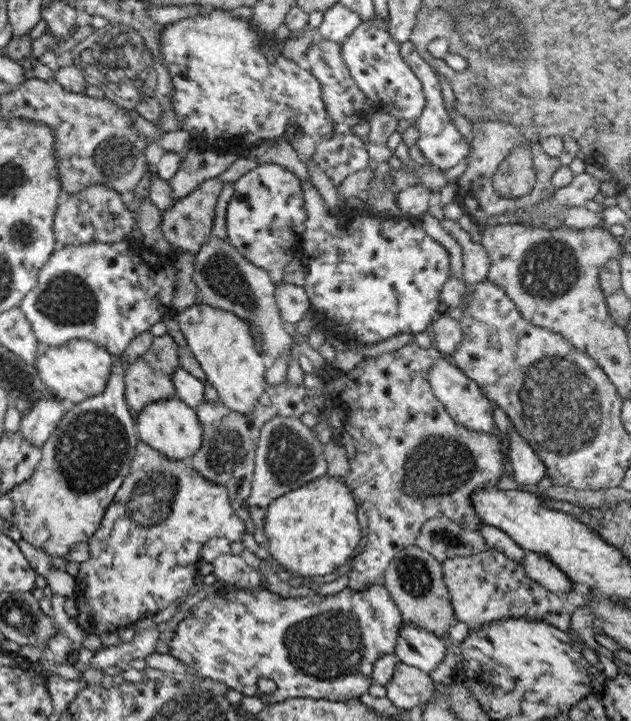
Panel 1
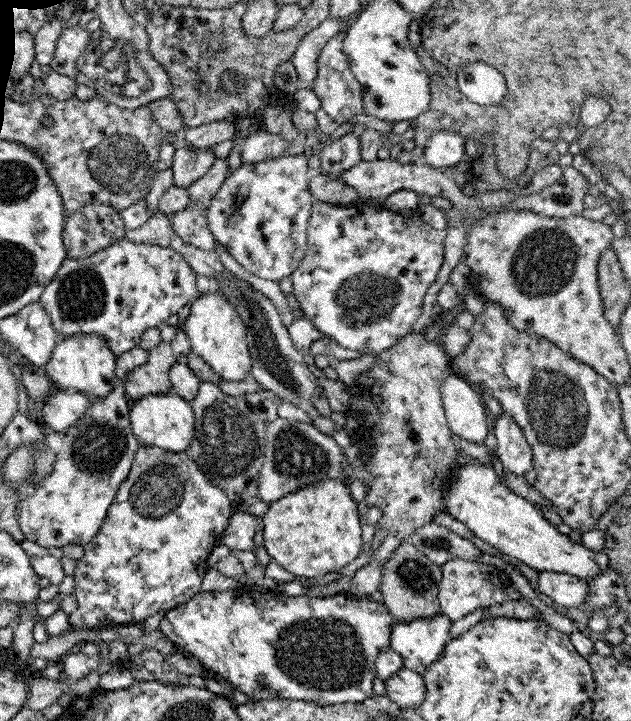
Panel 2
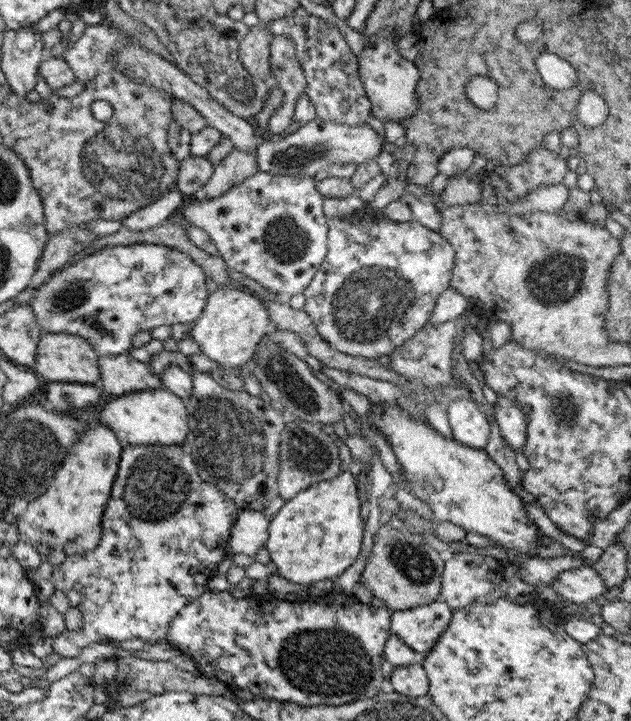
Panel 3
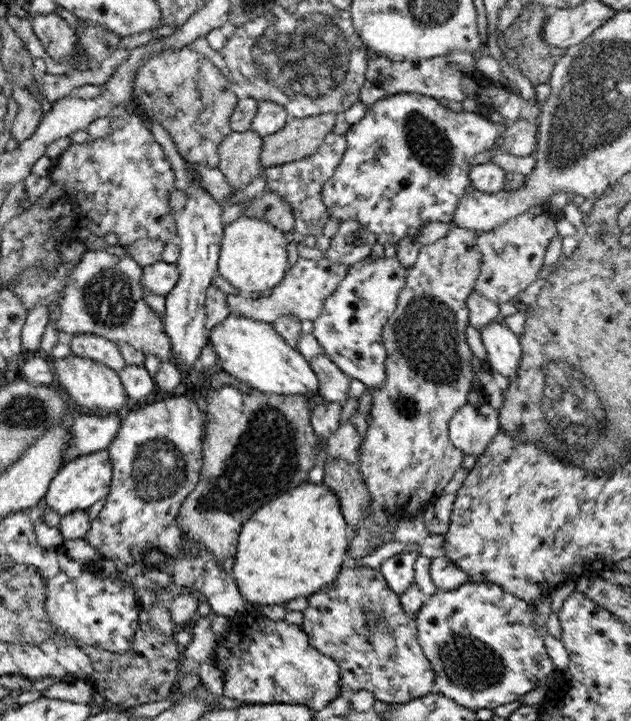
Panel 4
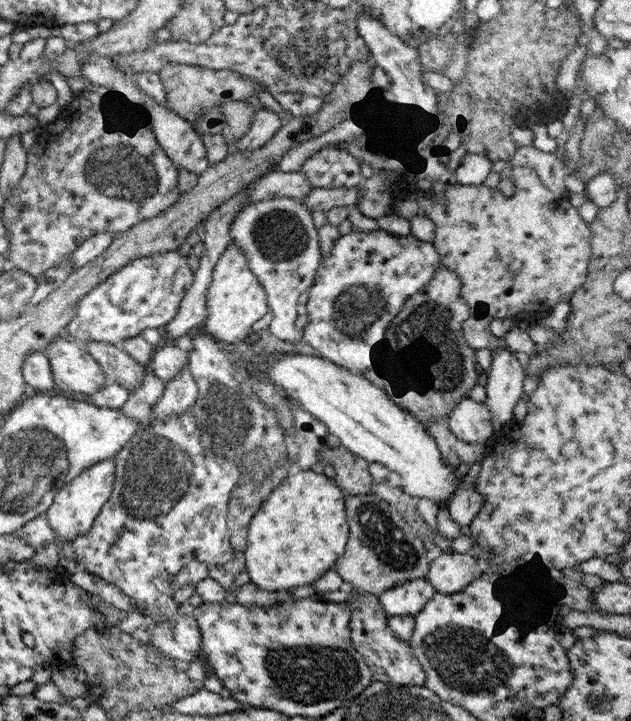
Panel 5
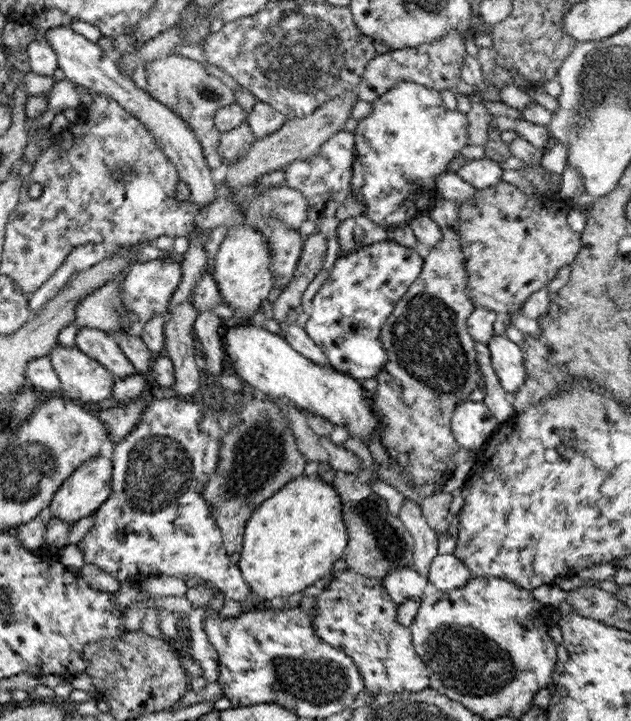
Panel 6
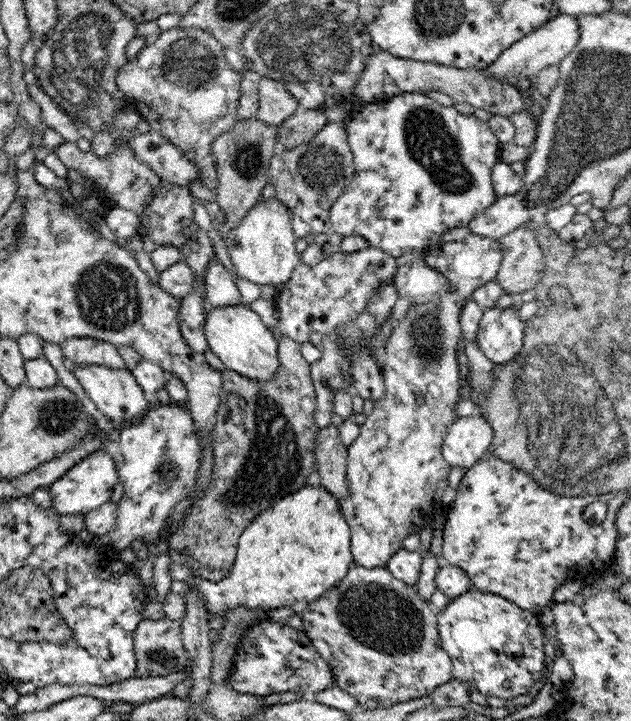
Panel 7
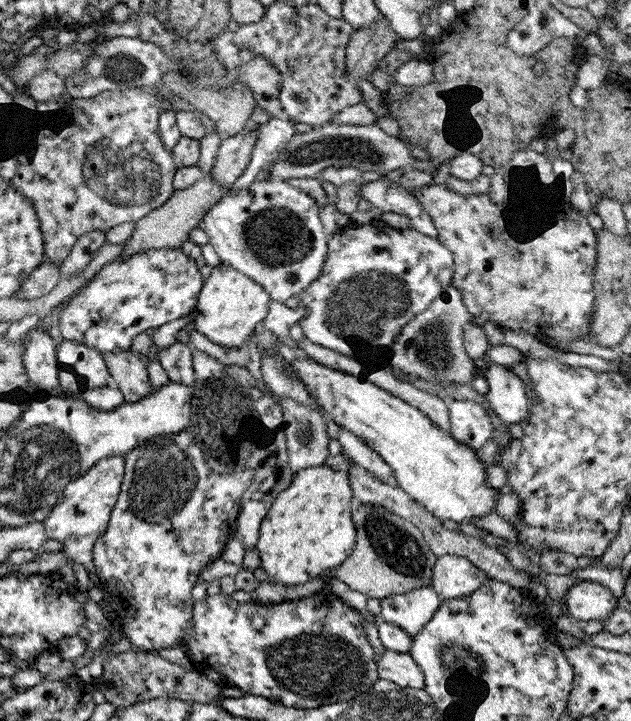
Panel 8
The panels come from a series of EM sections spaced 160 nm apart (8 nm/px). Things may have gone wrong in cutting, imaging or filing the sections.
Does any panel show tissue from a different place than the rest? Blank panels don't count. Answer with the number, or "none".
none

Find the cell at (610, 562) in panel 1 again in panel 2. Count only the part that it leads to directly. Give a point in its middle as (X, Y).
(474, 495)

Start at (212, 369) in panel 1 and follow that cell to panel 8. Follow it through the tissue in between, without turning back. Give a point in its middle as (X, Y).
(229, 304)

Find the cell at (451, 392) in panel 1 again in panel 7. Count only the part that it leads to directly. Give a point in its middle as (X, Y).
(468, 440)

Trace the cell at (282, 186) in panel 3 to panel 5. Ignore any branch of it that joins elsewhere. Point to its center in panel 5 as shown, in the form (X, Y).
(282, 249)

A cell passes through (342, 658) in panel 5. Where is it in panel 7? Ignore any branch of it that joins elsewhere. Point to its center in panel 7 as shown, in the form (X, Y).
(277, 659)

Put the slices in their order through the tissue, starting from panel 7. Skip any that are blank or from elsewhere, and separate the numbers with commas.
7, 4, 6, 5, 8, 3, 2, 1

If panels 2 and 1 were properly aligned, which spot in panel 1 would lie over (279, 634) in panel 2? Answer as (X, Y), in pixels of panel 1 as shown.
(282, 635)

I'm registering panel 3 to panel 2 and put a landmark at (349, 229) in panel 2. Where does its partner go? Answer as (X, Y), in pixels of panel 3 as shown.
(356, 233)

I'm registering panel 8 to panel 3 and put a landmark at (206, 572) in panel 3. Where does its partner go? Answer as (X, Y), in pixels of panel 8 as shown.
(206, 571)

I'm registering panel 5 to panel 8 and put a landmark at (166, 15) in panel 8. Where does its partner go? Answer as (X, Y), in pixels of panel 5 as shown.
(170, 10)

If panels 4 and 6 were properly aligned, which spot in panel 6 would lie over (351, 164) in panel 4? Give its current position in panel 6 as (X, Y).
(351, 164)

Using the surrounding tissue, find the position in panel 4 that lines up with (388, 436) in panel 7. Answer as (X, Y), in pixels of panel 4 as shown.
(394, 431)

